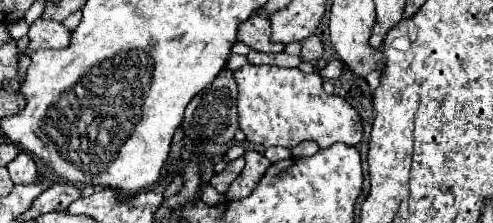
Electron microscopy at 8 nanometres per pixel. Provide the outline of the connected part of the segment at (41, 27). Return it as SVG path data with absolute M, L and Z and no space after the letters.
M36 20L30 26L28 32L30 44L24 50L24 54L32 54L38 48L66 48L70 42L70 32L60 24L60 22L46 22L46 20Z

